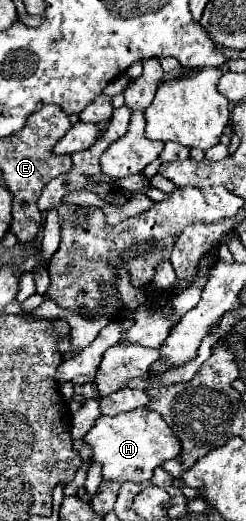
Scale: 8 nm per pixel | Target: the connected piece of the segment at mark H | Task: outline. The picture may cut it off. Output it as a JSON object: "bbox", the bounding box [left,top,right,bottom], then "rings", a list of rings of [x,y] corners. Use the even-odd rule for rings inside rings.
{"bbox":[83,407,181,483],"rings":[[[139,407],[115,417],[99,417],[95,427],[83,437],[83,443],[91,447],[91,461],[99,463],[103,469],[105,483],[143,483],[153,477],[153,469],[165,459],[175,459],[181,451],[179,439],[171,433],[167,423],[159,413]]]}

